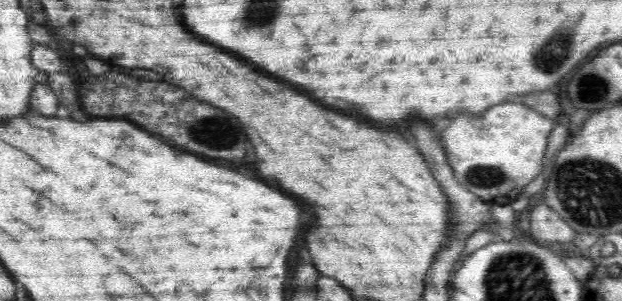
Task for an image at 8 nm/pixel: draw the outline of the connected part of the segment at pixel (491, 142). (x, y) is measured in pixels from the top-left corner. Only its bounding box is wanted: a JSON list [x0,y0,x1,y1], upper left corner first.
[442,102,556,204]

